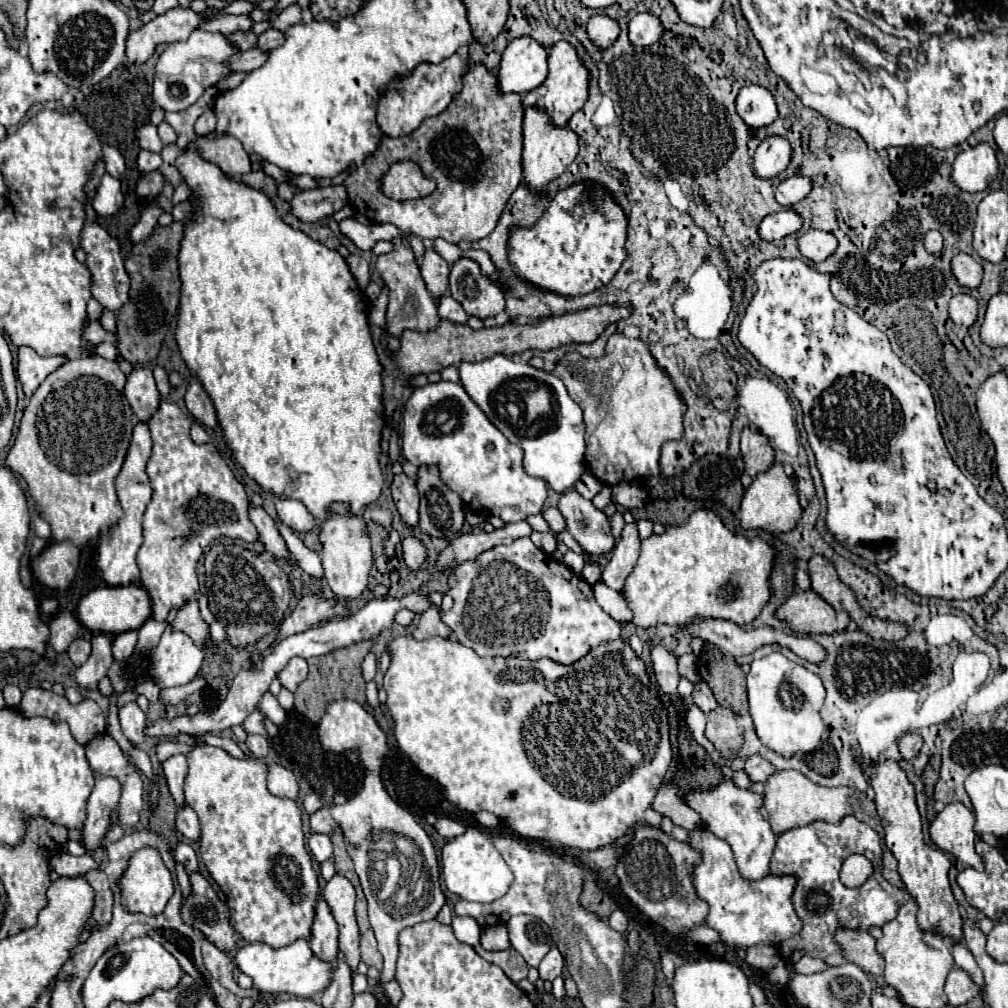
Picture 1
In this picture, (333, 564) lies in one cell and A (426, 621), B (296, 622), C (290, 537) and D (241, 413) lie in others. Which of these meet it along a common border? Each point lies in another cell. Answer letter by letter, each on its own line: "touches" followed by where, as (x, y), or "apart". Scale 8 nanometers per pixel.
A: apart
B: touches (342, 600)
C: touches (322, 565)
D: touches (346, 507)

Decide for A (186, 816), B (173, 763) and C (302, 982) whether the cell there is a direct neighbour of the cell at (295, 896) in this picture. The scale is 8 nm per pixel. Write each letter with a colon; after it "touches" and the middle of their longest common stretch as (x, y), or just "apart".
A: touches (197, 818)
B: touches (185, 778)
C: touches (272, 946)

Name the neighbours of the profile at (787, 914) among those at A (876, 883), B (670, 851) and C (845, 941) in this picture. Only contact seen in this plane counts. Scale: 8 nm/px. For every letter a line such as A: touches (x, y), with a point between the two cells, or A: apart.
A: touches (791, 901)
B: touches (693, 883)
C: apart

